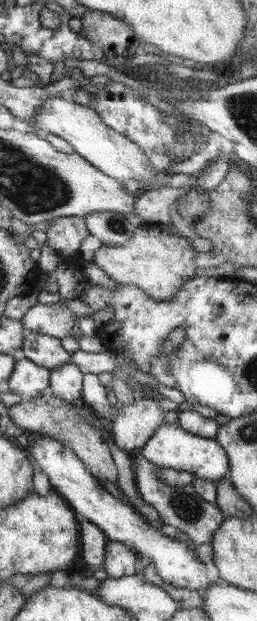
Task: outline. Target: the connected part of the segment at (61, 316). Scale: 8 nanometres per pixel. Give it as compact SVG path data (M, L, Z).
M61 298L56 304L34 305L28 309L25 317L21 319L26 331L38 331L49 337L63 339L69 336L73 326L77 323L77 317L68 310L67 299Z

